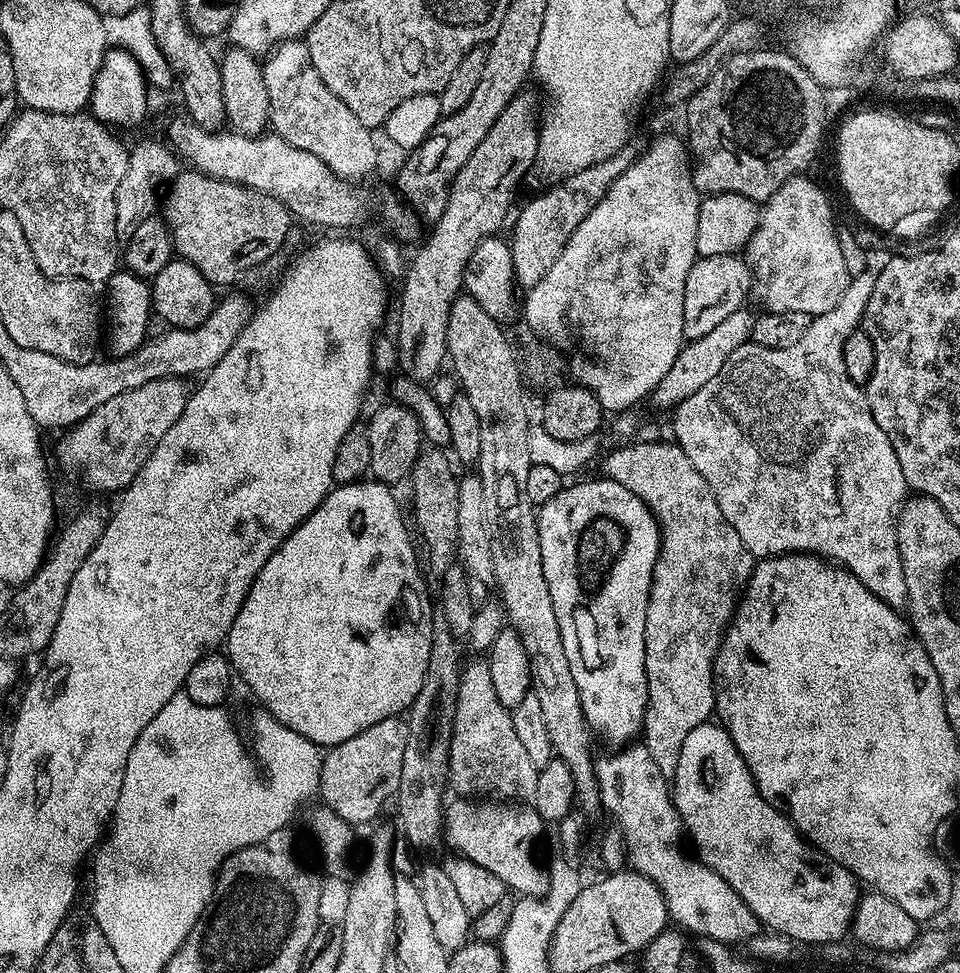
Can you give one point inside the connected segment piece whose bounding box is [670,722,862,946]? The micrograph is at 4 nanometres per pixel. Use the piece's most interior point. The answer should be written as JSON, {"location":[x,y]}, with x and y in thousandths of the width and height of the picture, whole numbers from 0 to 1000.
{"location":[829,915]}

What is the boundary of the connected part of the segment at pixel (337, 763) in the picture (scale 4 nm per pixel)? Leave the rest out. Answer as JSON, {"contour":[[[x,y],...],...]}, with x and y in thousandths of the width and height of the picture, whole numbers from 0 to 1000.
{"contour":[[[407,736],[398,742],[390,742],[390,746],[377,750],[377,754],[369,754],[369,758],[360,758],[360,763],[345,766],[336,774],[332,821],[361,847],[385,846],[396,829],[404,821],[407,823],[416,812],[424,750],[424,739]]]}

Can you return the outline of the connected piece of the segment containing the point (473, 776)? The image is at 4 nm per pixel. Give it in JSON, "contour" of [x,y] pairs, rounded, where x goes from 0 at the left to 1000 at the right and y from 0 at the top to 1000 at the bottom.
{"contour":[[[503,677],[496,678],[493,682],[484,681],[479,693],[479,708],[476,715],[475,733],[472,736],[471,765],[468,767],[468,781],[466,797],[470,805],[475,805],[476,815],[482,816],[488,820],[520,820],[525,824],[550,824],[553,823],[556,811],[560,809],[560,791],[556,783],[552,783],[551,777],[548,776],[548,770],[545,769],[544,763],[540,760],[539,752],[535,751],[535,742],[533,733],[523,721],[519,721],[519,713],[515,710],[515,701],[510,698],[510,684]]]}

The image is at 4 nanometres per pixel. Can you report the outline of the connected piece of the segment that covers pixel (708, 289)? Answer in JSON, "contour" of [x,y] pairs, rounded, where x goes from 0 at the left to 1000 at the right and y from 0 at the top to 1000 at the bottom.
{"contour":[[[770,262],[726,265],[715,286],[715,306],[710,310],[714,350],[726,349],[740,343],[740,339],[751,334],[760,323],[765,323],[765,319],[776,316],[775,307],[781,304],[784,292],[778,268]]]}

